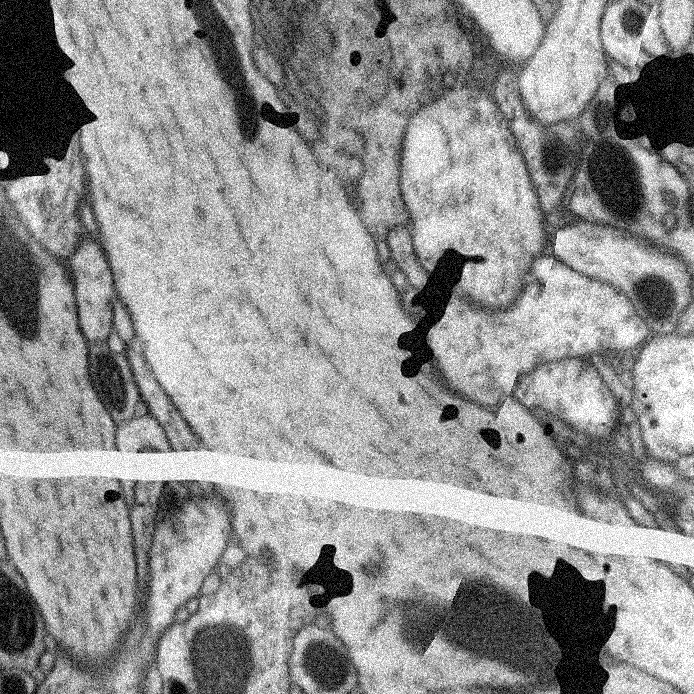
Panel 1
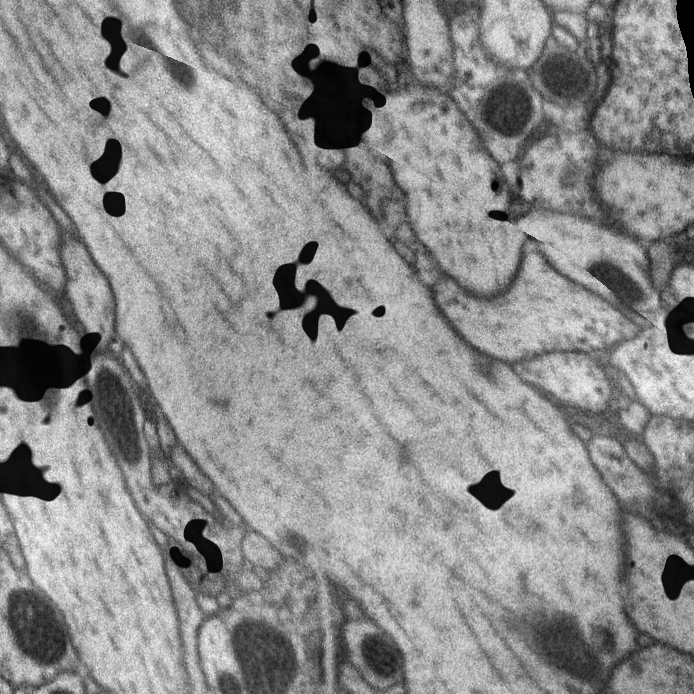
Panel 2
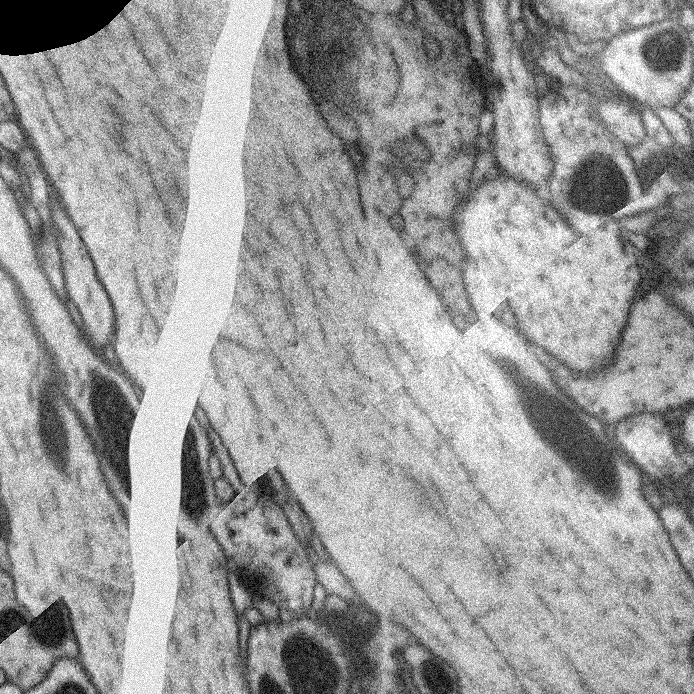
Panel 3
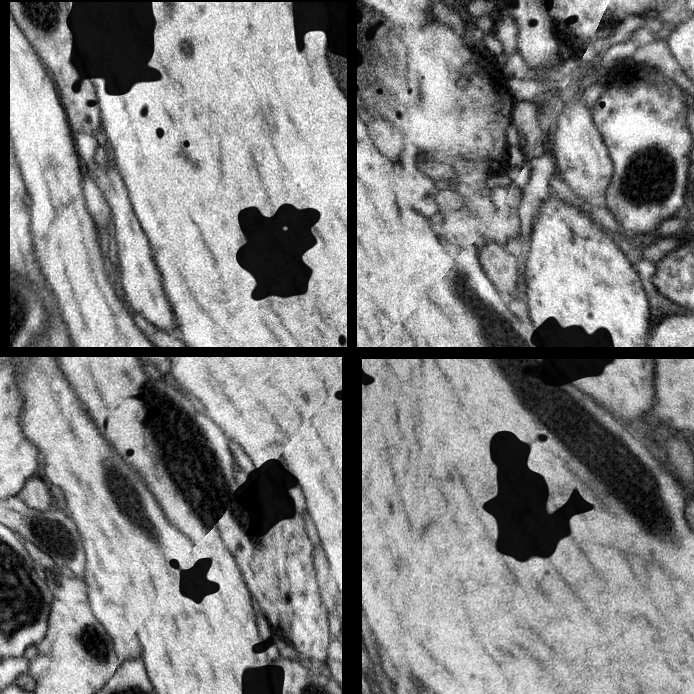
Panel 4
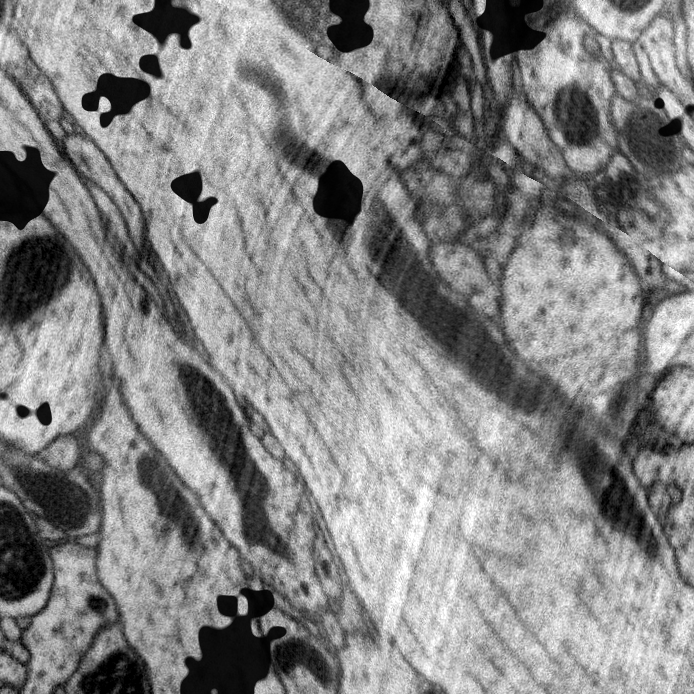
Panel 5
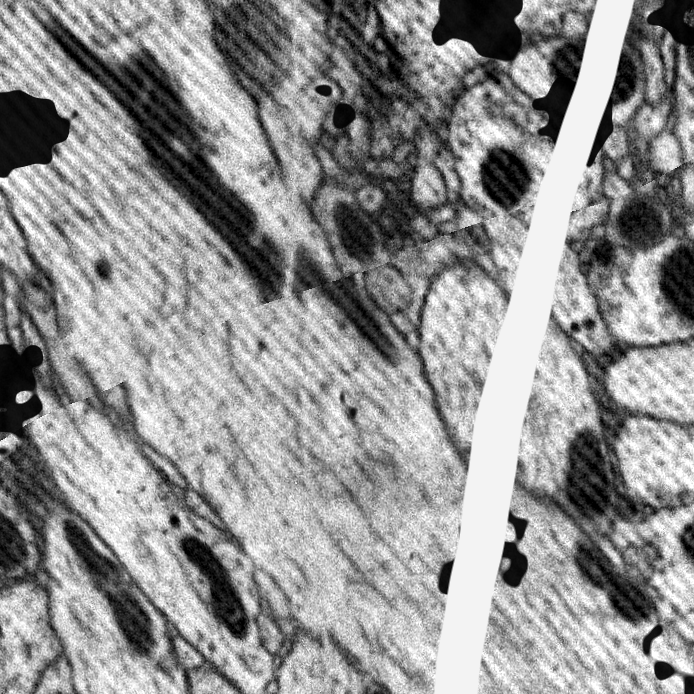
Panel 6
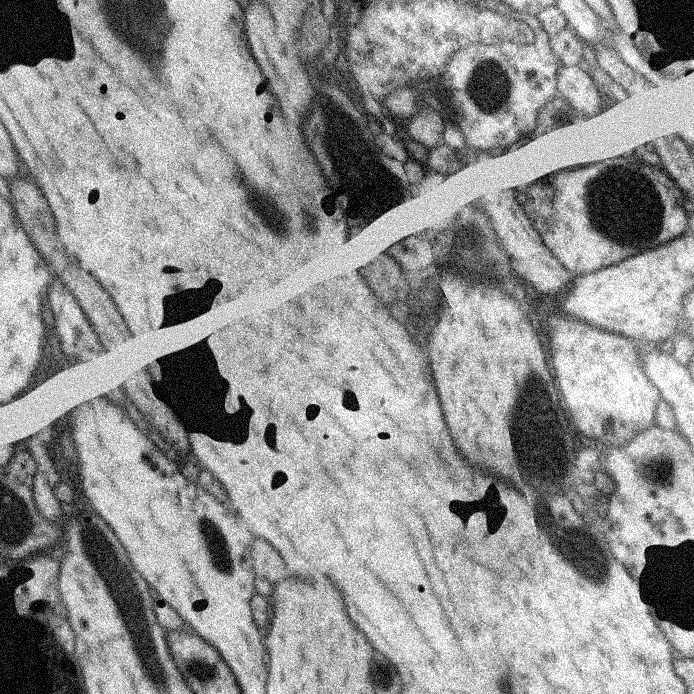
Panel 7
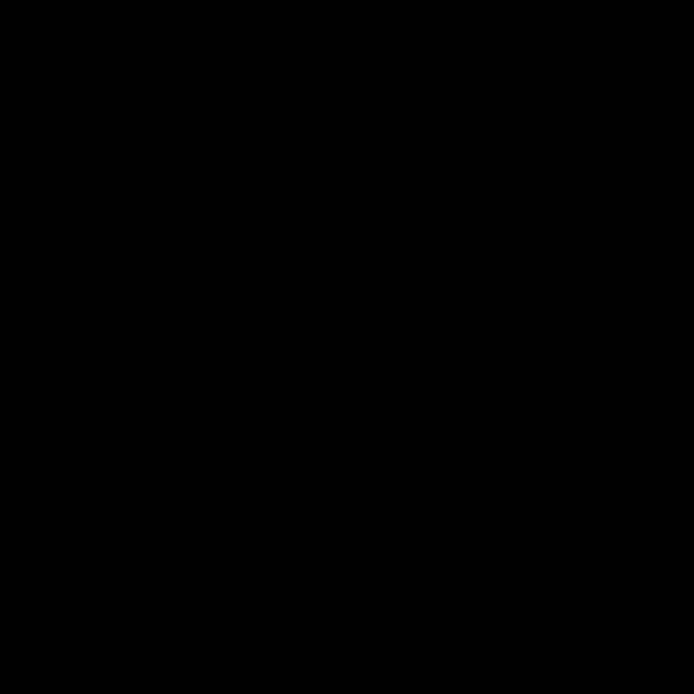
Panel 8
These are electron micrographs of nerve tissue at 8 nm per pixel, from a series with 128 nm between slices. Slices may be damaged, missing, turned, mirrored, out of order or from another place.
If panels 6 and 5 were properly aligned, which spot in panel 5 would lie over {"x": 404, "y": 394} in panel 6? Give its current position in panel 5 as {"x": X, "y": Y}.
{"x": 480, "y": 375}

